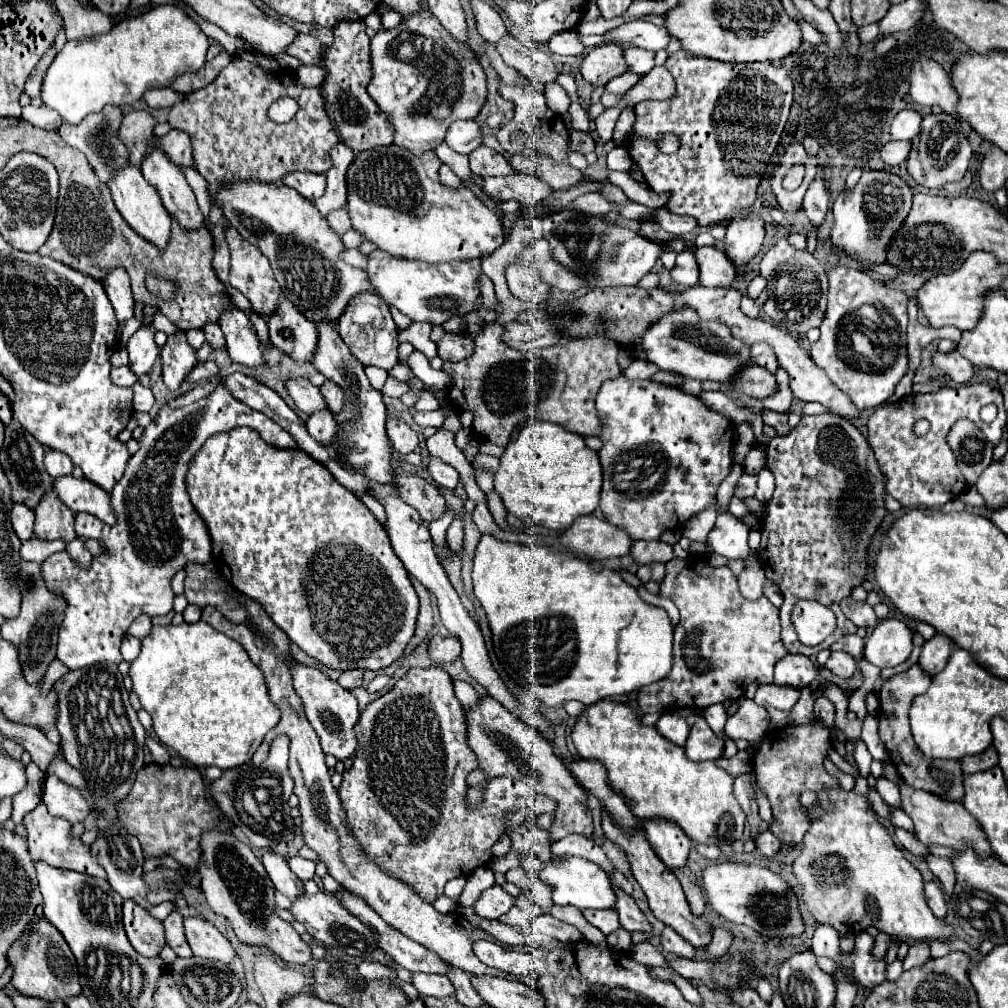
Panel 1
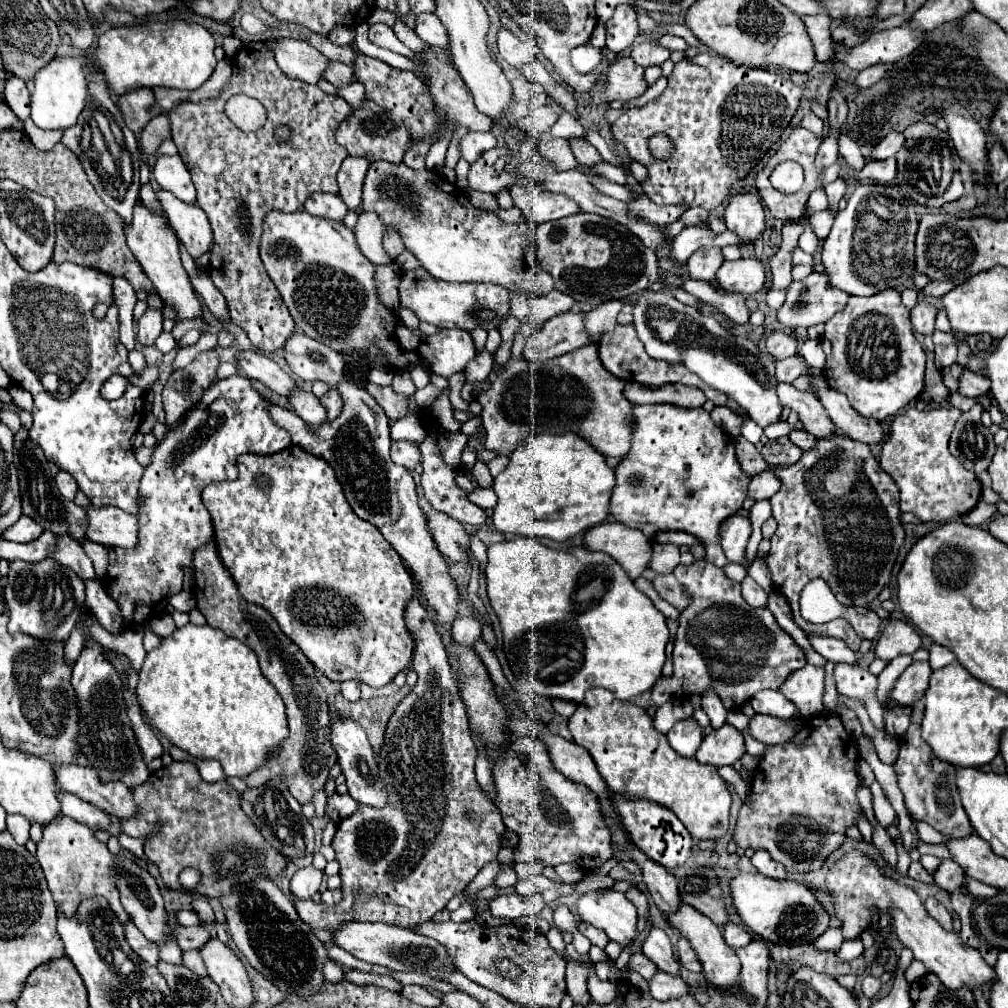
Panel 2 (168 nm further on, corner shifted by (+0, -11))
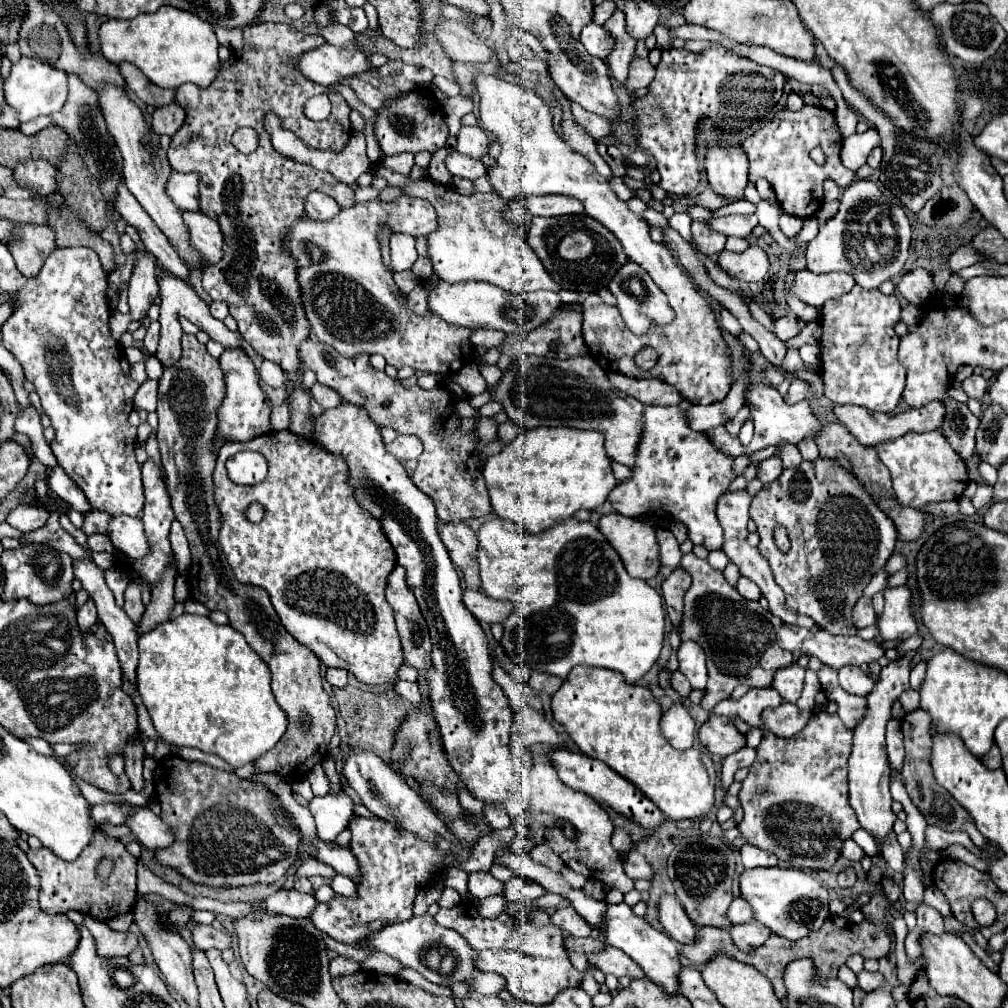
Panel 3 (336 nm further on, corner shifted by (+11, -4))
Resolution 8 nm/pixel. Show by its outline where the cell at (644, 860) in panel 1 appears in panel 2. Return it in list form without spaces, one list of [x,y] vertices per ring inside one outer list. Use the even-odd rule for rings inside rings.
[[[680,901],[680,907],[676,911],[672,911],[668,915],[668,925],[672,929],[676,929],[682,937],[686,937],[692,945],[692,949],[696,951],[700,963],[702,963],[702,969],[704,969],[704,977],[710,985],[718,987],[718,989],[724,989],[724,991],[738,991],[738,973],[740,973],[740,961],[736,959],[734,951],[724,943],[724,937],[718,929],[718,925],[714,925],[708,917],[700,915],[696,909],[688,907],[688,903],[682,903]]]

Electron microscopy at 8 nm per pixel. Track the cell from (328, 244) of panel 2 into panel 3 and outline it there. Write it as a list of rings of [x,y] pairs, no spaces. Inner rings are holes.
[[[397,196],[391,202],[383,202],[379,198],[355,204],[351,208],[343,208],[329,222],[313,222],[309,218],[299,220],[285,242],[285,248],[293,252],[299,264],[299,280],[301,292],[305,300],[305,312],[313,328],[313,336],[321,342],[335,346],[337,352],[345,356],[365,354],[381,354],[387,364],[401,368],[411,366],[415,370],[429,370],[433,374],[453,374],[473,360],[475,348],[469,342],[473,330],[447,324],[433,312],[425,312],[423,316],[413,316],[407,308],[405,294],[397,288],[393,280],[393,272],[389,272],[381,258],[379,232],[387,228],[393,234],[409,234],[409,236],[427,236],[437,228],[437,214],[427,200],[413,196]]]

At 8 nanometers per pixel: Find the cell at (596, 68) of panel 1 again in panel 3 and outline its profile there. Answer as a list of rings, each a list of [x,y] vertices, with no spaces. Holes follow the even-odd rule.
[[[639,40],[637,56],[629,70],[629,84],[625,84],[625,88],[631,92],[639,88],[647,88],[653,82],[653,76],[655,76],[655,68],[649,64],[649,50],[645,46],[645,40]]]

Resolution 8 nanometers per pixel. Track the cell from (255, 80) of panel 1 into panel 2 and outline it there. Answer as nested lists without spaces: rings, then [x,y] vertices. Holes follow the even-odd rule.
[[[258,41],[258,43],[244,43],[238,53],[234,55],[234,71],[230,81],[226,83],[222,95],[218,99],[208,99],[200,103],[180,103],[172,111],[168,111],[170,119],[170,131],[172,141],[178,147],[178,153],[182,161],[186,163],[192,181],[198,191],[198,207],[204,209],[204,213],[210,219],[212,231],[214,231],[214,245],[212,245],[212,259],[210,259],[210,277],[212,283],[220,289],[220,293],[226,297],[232,321],[242,327],[252,341],[254,347],[262,351],[276,351],[284,347],[284,341],[288,335],[294,333],[294,323],[284,307],[284,301],[280,299],[274,283],[270,281],[268,273],[264,271],[264,265],[258,257],[258,241],[262,231],[262,219],[270,209],[282,209],[282,211],[298,211],[302,209],[306,197],[314,191],[326,191],[326,193],[338,193],[336,187],[336,173],[340,169],[340,163],[348,155],[344,147],[340,147],[334,139],[334,131],[348,115],[348,103],[342,97],[328,95],[320,91],[316,85],[308,85],[298,79],[286,77],[280,67],[274,61],[274,55],[270,53],[270,43]],[[242,93],[248,97],[258,99],[266,111],[268,119],[262,129],[244,133],[240,131],[224,113],[224,103],[232,95]],[[286,125],[290,129],[288,141],[276,139],[276,127]]]

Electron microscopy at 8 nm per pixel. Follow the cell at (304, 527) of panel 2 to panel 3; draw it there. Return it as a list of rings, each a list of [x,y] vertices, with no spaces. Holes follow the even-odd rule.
[[[289,430],[269,432],[249,442],[227,442],[219,450],[213,482],[215,500],[223,514],[219,542],[235,578],[265,588],[287,632],[309,650],[317,652],[325,666],[349,670],[365,684],[395,684],[397,672],[403,666],[403,648],[395,628],[393,608],[385,600],[385,586],[397,560],[379,520],[355,500],[345,458]],[[241,450],[255,450],[265,456],[269,472],[261,484],[241,486],[229,480],[225,462]],[[251,502],[265,506],[265,518],[259,524],[245,518],[245,508]]]

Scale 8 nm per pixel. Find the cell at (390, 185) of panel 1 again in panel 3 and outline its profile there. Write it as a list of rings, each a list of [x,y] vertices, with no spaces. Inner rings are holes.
[[[381,164],[373,166],[371,172],[373,176],[383,176],[393,186],[403,186],[403,194],[407,196],[429,200],[435,208],[439,216],[439,228],[429,234],[429,256],[433,262],[433,272],[441,280],[449,284],[479,280],[509,290],[513,294],[525,294],[535,290],[561,290],[561,286],[555,284],[549,272],[543,268],[541,260],[537,260],[533,248],[529,248],[529,242],[525,240],[525,228],[509,224],[501,218],[501,210],[507,200],[501,200],[493,192],[463,196],[455,188],[447,188],[439,182],[433,182],[431,178],[411,182],[407,176],[389,172]]]

